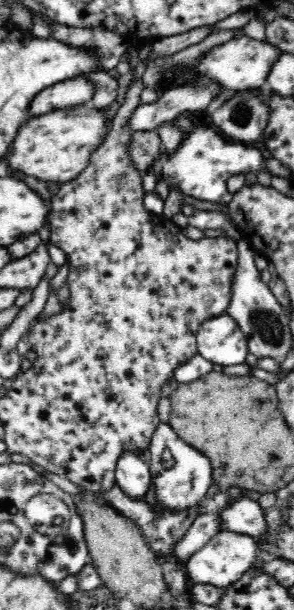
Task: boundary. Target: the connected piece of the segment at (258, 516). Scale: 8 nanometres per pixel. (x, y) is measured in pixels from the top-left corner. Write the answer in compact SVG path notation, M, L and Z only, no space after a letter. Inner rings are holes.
M242 496L220 510L220 526L221 531L260 538L267 531L264 508L258 504L258 500Z

